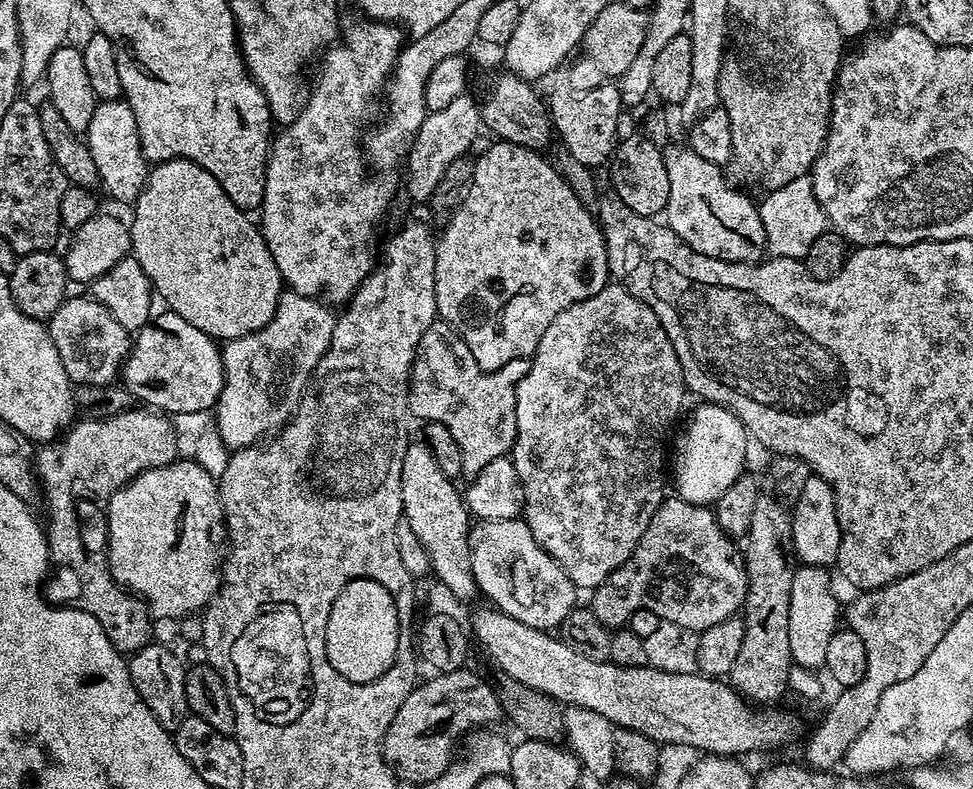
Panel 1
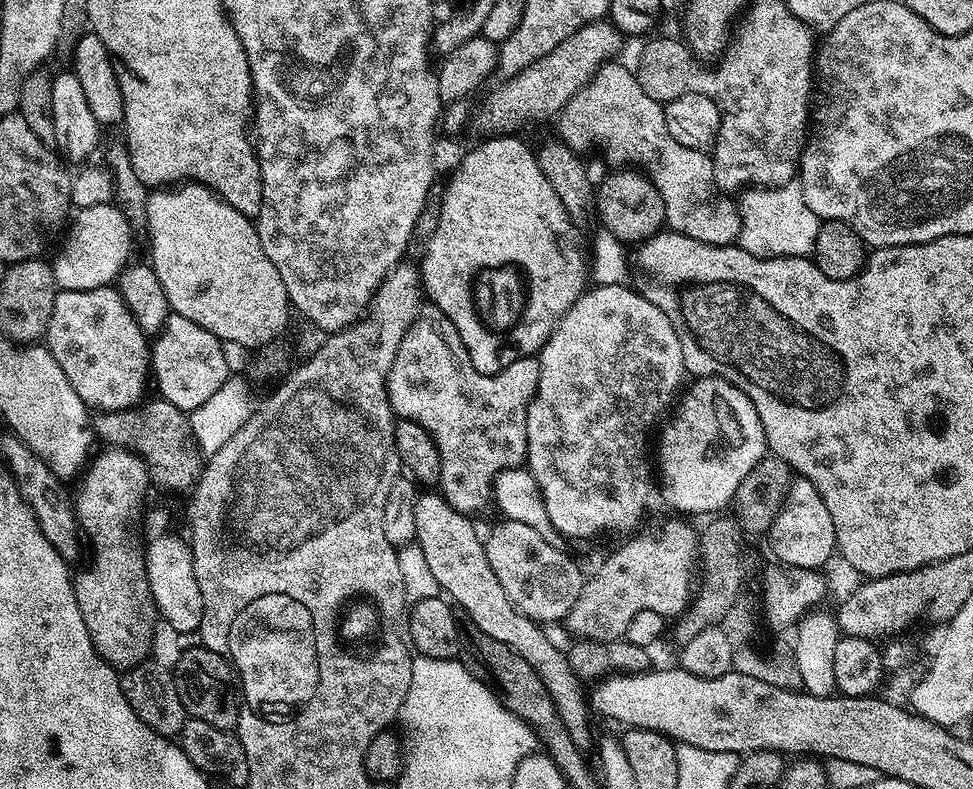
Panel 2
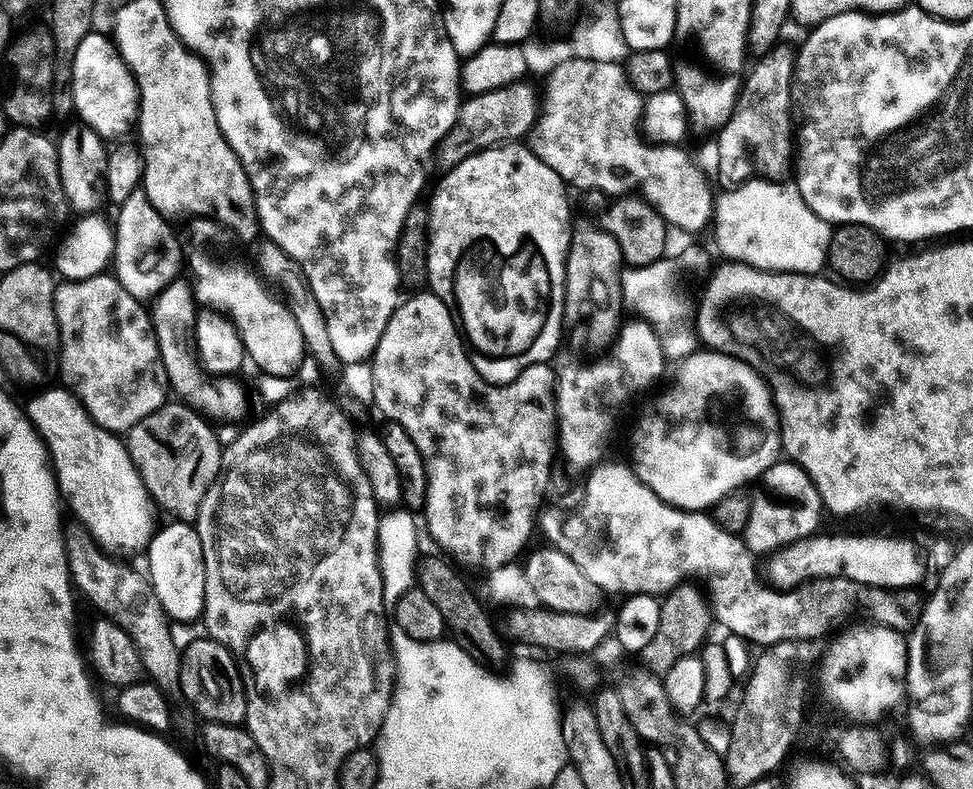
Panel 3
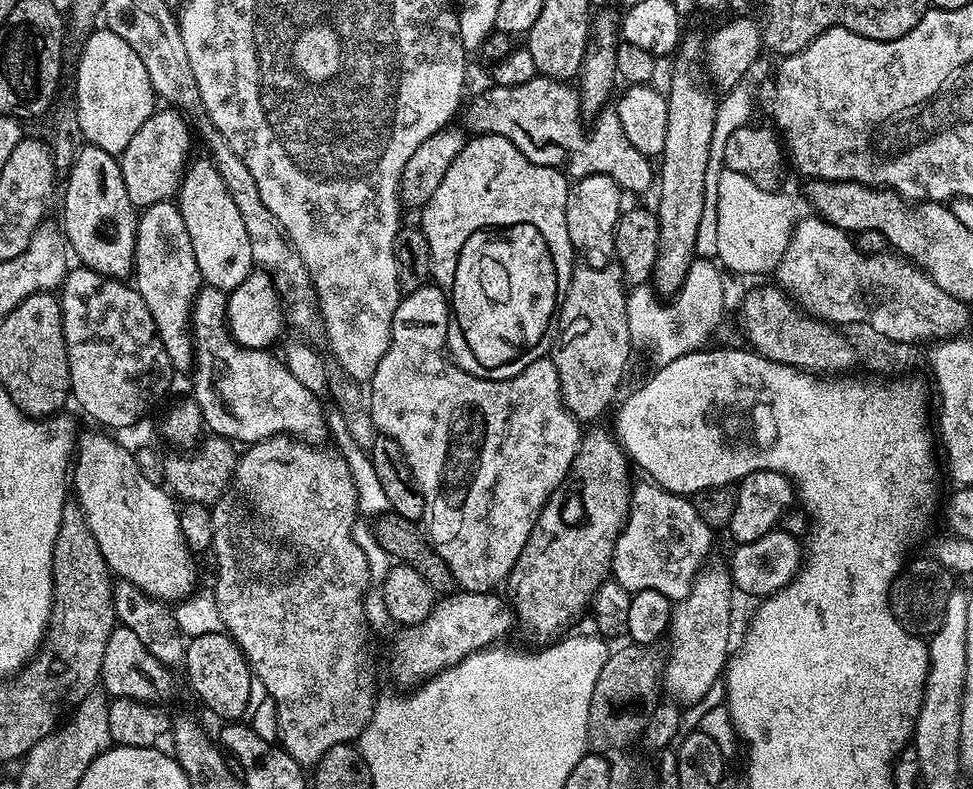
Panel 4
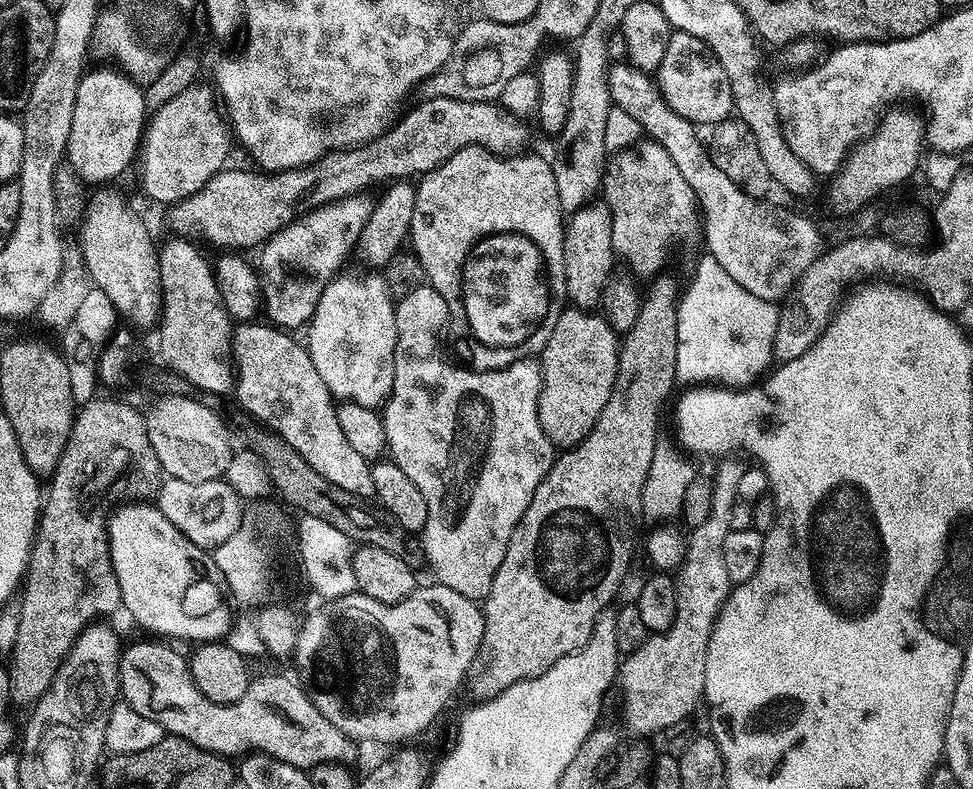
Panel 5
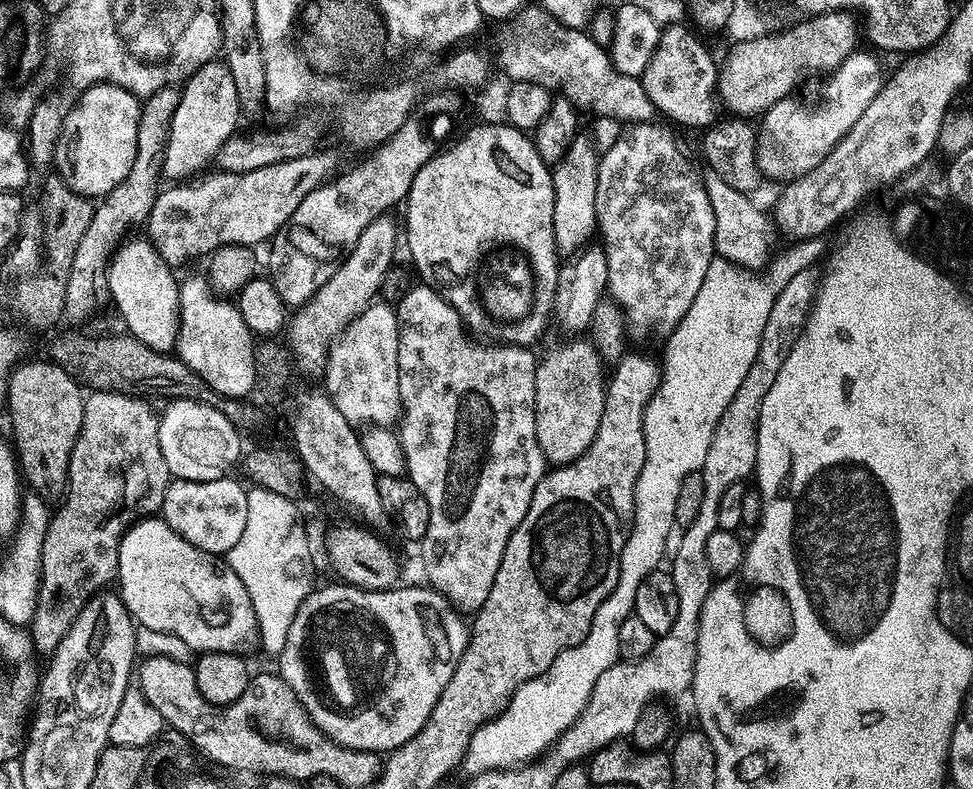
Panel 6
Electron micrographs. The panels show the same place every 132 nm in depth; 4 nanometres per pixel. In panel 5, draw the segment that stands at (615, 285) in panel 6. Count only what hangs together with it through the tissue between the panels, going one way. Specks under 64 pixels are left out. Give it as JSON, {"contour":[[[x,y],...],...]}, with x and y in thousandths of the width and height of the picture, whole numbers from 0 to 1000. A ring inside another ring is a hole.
{"contour":[[[669,175],[628,199],[621,221],[619,253],[629,272],[629,318],[634,326],[639,324],[654,347],[677,346],[691,304],[703,304],[714,294],[716,298],[721,289],[721,275],[715,262],[713,241],[709,241],[709,231],[701,226],[693,200],[689,200],[689,195],[684,195],[684,190],[680,190],[680,185]]]}

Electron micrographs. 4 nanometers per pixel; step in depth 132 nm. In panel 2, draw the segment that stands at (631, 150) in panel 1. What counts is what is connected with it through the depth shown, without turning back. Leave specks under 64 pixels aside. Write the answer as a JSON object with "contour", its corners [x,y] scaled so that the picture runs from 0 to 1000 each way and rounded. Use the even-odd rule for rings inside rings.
{"contour":[[[647,213],[626,219],[614,237],[613,270],[618,288],[647,312],[667,304],[681,290],[684,281],[679,243],[667,231],[662,219]]]}

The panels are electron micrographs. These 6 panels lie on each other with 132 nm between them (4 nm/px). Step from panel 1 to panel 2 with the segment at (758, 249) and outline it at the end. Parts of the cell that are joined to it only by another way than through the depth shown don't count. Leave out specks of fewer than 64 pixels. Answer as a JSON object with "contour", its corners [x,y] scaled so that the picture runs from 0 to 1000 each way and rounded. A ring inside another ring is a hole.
{"contour":[[[626,79],[608,95],[603,106],[598,108],[586,129],[577,139],[575,176],[583,183],[589,193],[601,195],[607,188],[618,193],[621,208],[625,210],[649,210],[666,224],[680,248],[683,257],[684,284],[692,294],[705,297],[705,302],[713,302],[724,309],[751,311],[761,298],[761,266],[755,252],[749,251],[736,236],[734,210],[728,193],[709,190],[709,185],[701,185],[684,165],[682,133],[672,124],[667,124],[656,109],[656,99],[649,85]]]}

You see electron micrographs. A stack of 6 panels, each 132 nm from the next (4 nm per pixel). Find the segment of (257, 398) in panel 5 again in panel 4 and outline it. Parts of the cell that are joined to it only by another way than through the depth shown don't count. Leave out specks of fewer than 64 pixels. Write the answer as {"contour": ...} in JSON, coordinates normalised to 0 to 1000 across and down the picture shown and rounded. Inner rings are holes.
{"contour":[[[209,361],[205,373],[198,381],[197,390],[197,433],[198,446],[206,446],[208,451],[216,451],[220,461],[226,461],[228,456],[234,456],[234,461],[245,461],[240,464],[238,477],[243,477],[249,489],[255,489],[257,484],[265,482],[275,464],[282,464],[286,471],[286,479],[290,484],[290,507],[286,517],[286,527],[282,525],[280,532],[280,551],[273,550],[273,558],[280,553],[299,553],[307,555],[313,560],[329,560],[335,553],[334,518],[329,518],[326,498],[314,494],[302,474],[298,474],[295,461],[287,450],[282,450],[279,445],[270,441],[248,441],[238,430],[238,423],[233,414],[234,378],[233,371],[224,368],[222,364]]]}

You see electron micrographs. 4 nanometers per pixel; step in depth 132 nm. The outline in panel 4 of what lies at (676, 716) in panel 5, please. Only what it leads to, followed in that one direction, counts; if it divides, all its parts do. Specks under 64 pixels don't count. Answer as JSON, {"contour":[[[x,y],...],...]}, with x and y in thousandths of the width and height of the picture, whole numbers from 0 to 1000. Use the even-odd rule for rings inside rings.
{"contour":[[[729,714],[715,729],[711,739],[711,747],[703,760],[698,762],[691,773],[691,790],[684,811],[691,815],[691,823],[682,837],[680,853],[680,872],[683,878],[688,877],[690,886],[699,895],[710,895],[726,880],[730,869],[743,858],[745,845],[750,835],[748,815],[752,811],[752,755],[754,757],[754,741],[752,728],[747,719],[740,715]]]}

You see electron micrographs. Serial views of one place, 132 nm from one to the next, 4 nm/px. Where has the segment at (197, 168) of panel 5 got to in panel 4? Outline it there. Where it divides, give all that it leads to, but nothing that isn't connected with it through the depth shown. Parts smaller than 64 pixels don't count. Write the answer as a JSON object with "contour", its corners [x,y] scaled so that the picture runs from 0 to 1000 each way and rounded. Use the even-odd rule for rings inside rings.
{"contour":[[[169,134],[157,141],[156,147],[146,155],[142,170],[134,175],[134,185],[129,185],[129,190],[121,198],[125,231],[129,231],[129,246],[134,246],[134,256],[141,266],[168,253],[177,253],[184,245],[185,229],[189,227],[195,207],[193,191],[197,188],[197,180],[199,172],[194,153],[176,136]]]}

